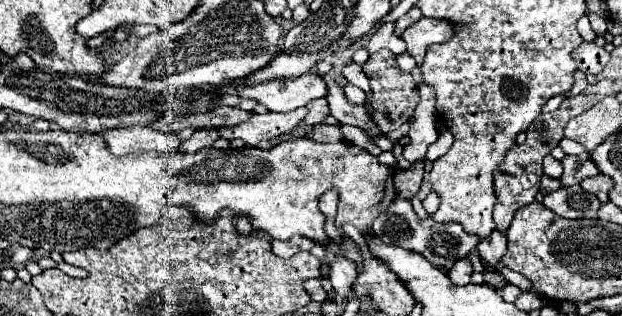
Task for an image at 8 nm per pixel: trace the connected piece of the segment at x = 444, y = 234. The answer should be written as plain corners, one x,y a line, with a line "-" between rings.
396,197
396,201
388,207
388,211
384,211
374,221
372,229
384,243
416,251
416,253
424,255
436,267
442,267
446,261
458,261
458,259
466,257
470,251
476,249
476,245
480,241
478,237
472,237
470,233
464,233
460,223
436,223
430,217
428,219
418,219
410,201
402,199
402,197

